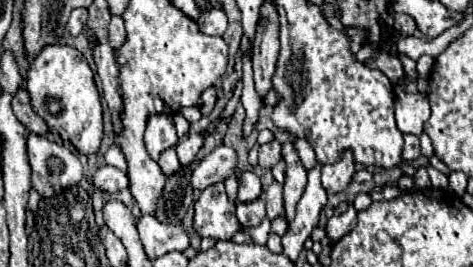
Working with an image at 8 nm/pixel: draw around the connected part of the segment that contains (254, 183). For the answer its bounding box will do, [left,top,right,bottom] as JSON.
[239,172,261,202]

